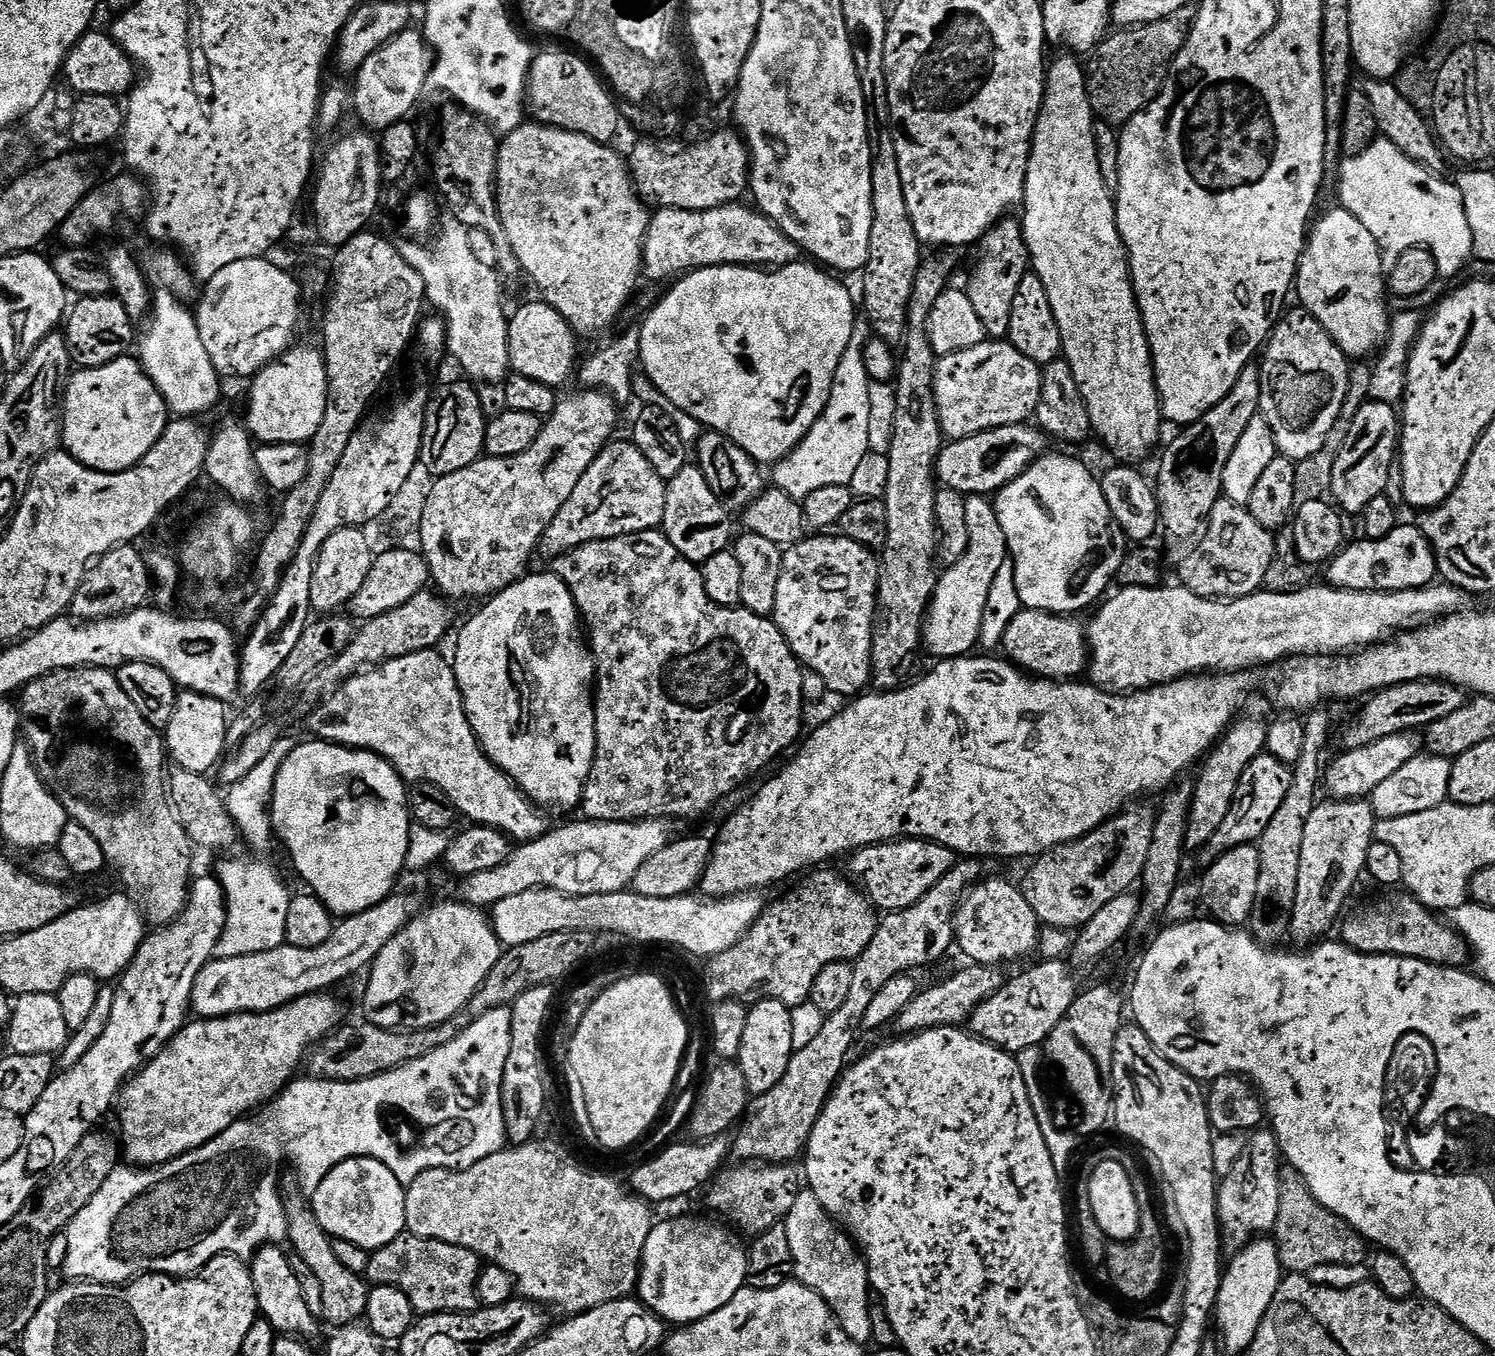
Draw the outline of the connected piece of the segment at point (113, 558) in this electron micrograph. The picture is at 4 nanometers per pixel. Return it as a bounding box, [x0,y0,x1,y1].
[71,545,152,621]

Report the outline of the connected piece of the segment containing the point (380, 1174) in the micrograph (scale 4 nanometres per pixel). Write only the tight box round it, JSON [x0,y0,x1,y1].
[310,1156,406,1250]

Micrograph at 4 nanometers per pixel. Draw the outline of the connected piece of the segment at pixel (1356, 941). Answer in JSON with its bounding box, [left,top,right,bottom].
[1338,891,1469,969]

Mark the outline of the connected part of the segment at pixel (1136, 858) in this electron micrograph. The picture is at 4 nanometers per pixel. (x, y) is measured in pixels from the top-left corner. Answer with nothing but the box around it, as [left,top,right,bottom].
[1022,807,1156,929]

